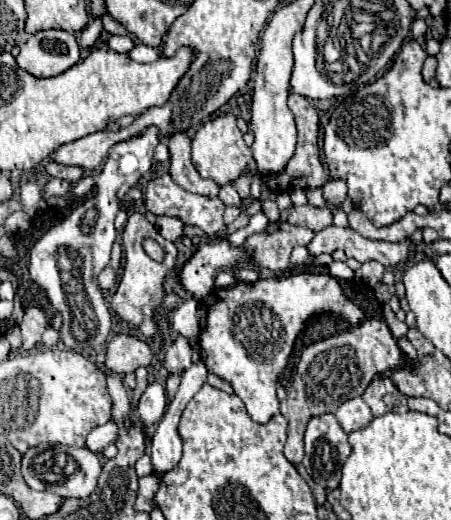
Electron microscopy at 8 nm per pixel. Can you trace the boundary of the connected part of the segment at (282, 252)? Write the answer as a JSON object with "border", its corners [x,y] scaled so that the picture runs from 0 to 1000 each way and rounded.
{"border":[[[599,427],[590,442],[550,454],[537,477],[559,485],[559,508],[568,515],[594,515],[612,523],[634,519],[647,477],[661,469],[683,469],[692,454],[696,450],[687,442],[643,435],[639,427]]]}

